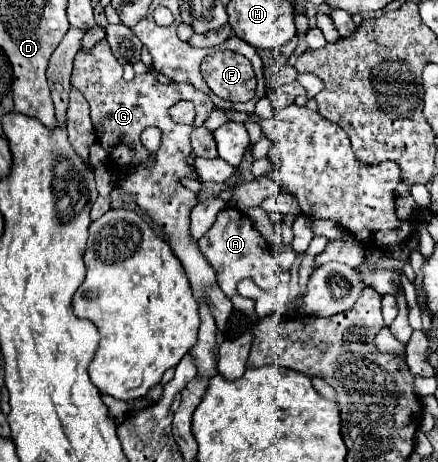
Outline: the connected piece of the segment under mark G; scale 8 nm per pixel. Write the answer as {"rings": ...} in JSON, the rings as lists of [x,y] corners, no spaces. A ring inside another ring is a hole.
{"rings":[[[106,40],[96,42],[90,50],[84,50],[84,48],[78,50],[78,54],[74,58],[74,70],[72,70],[72,86],[76,90],[80,90],[82,96],[90,104],[90,118],[94,124],[96,140],[108,152],[110,160],[118,166],[118,174],[122,178],[120,188],[134,202],[138,202],[140,210],[146,212],[150,216],[150,220],[164,232],[174,256],[182,262],[182,266],[186,270],[192,294],[200,306],[200,320],[202,320],[198,340],[188,354],[194,358],[198,378],[212,378],[214,374],[218,374],[216,356],[214,356],[216,324],[214,324],[214,316],[210,312],[208,300],[206,300],[208,298],[206,292],[210,286],[218,284],[218,278],[216,278],[216,270],[202,256],[202,252],[198,248],[198,240],[194,240],[190,234],[190,212],[198,204],[198,194],[192,192],[190,188],[186,188],[180,180],[198,178],[196,170],[186,164],[186,158],[192,152],[190,130],[194,130],[194,126],[204,124],[204,120],[212,112],[214,104],[204,92],[196,90],[190,84],[160,84],[150,70],[136,76],[132,82],[124,82],[122,64],[112,56],[110,44]],[[178,100],[194,102],[194,106],[196,106],[194,124],[184,126],[184,124],[176,124],[170,118],[168,108],[172,104],[176,104]],[[148,126],[156,126],[164,134],[162,144],[160,144],[158,152],[154,154],[152,164],[148,164],[150,154],[146,152],[146,148],[140,142],[140,134]]]}

